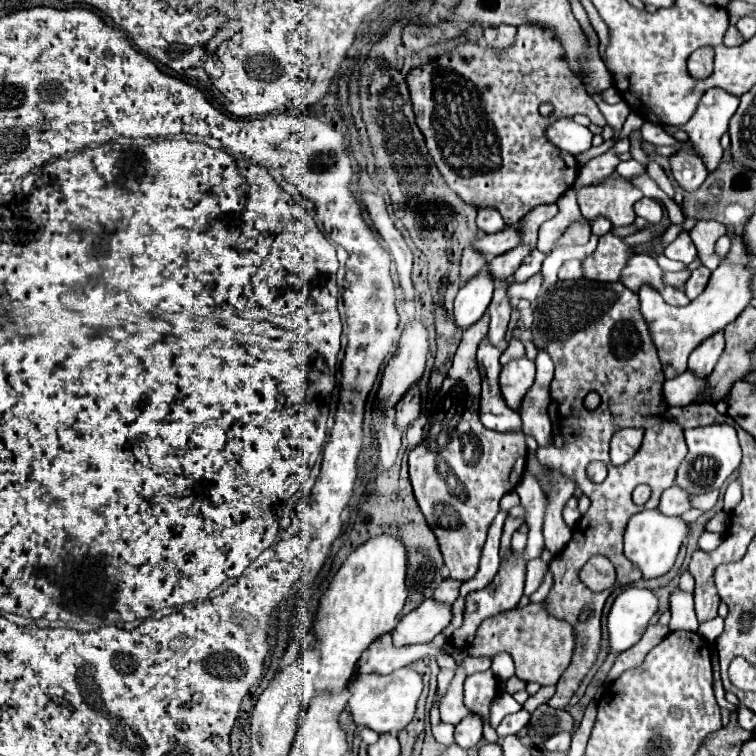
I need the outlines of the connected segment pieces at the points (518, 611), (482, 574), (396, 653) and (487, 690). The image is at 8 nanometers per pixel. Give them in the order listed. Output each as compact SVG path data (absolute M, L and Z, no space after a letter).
M530 602L524 608L512 608L508 612L500 612L490 616L476 630L476 638L470 646L470 656L494 656L504 650L510 652L516 664L516 676L524 682L538 682L540 686L556 684L564 670L572 660L576 636L572 632L572 624L566 620L556 620L544 612L544 604Z
M498 512L498 514L496 514L496 520L492 520L492 524L488 526L488 540L484 542L484 548L482 548L482 554L480 554L480 568L478 568L476 576L472 576L472 580L462 582L462 586L460 586L460 598L458 598L456 604L452 606L452 612L454 612L452 622L456 622L456 620L462 616L464 598L466 598L470 592L474 592L474 590L484 588L484 586L486 586L488 582L492 582L492 578L496 576L498 566L500 566L498 550L500 550L500 534L502 534L504 518L506 518L506 512Z
M382 634L380 640L372 642L370 648L358 660L360 674L390 674L402 666L416 662L418 658L435 657L437 649L429 644L416 644L396 648L392 646L392 636Z
M492 670L472 674L464 682L464 706L470 712L480 714L482 718L488 718L490 704L498 696L498 692L500 692L500 686Z

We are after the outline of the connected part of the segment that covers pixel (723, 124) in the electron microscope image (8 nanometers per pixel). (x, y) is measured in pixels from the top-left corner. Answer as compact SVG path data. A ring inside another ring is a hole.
M710 88L710 90L706 90L706 94L702 96L702 100L700 100L700 104L698 104L698 110L696 110L696 114L688 120L688 124L684 124L680 127L666 126L664 129L669 135L672 135L679 128L686 130L688 136L690 136L692 148L698 152L698 156L704 160L704 164L708 164L708 174L710 174L710 172L714 172L714 170L718 168L718 164L720 164L720 160L722 160L722 152L724 152L724 150L722 150L722 144L720 144L720 138L722 138L722 134L728 130L728 122L730 122L730 118L734 116L736 108L738 108L738 98L736 98L736 96L728 94L728 92L722 90L722 88Z

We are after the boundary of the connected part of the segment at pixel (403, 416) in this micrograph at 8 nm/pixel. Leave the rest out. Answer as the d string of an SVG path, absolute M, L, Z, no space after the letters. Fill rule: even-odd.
M412 386L396 406L396 426L406 428L420 416L420 410L422 410L420 390L418 390L418 386Z

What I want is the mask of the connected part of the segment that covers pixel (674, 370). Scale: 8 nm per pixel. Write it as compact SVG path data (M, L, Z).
M736 236L732 242L732 250L726 262L722 262L710 276L710 282L706 286L706 290L690 304L686 306L668 306L662 296L654 290L644 286L638 296L640 296L640 312L648 324L648 330L652 334L652 342L658 350L658 358L662 364L662 372L664 376L676 378L680 376L680 372L686 372L686 362L690 352L702 344L708 336L722 332L732 320L736 320L736 316L740 316L740 312L748 306L748 302L752 300L752 292L750 292L750 270L746 268L748 264L748 250L742 244L742 238Z

